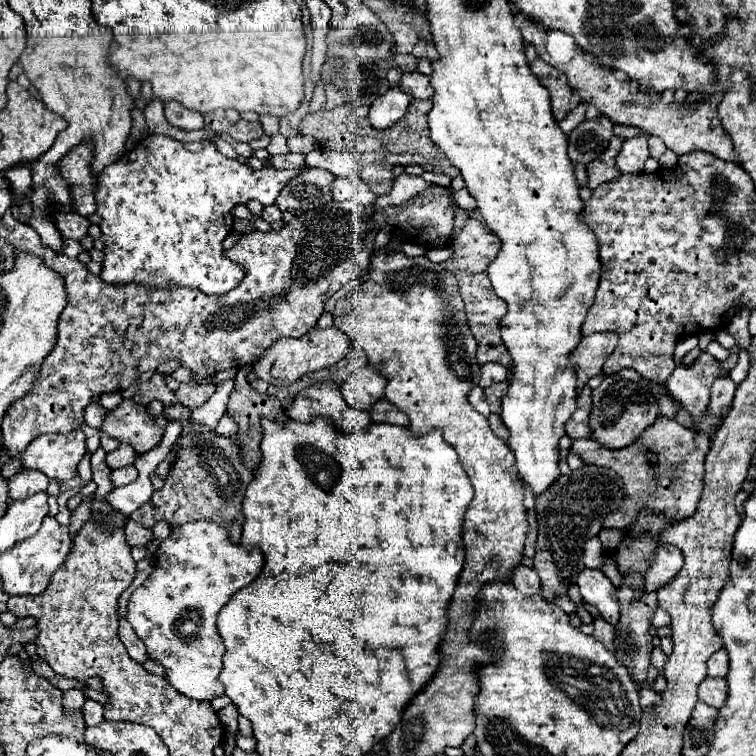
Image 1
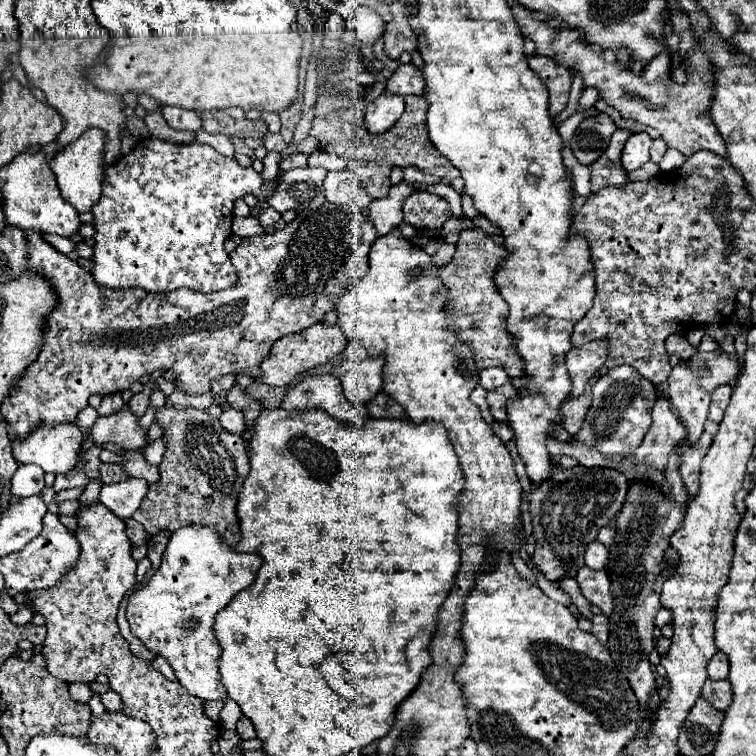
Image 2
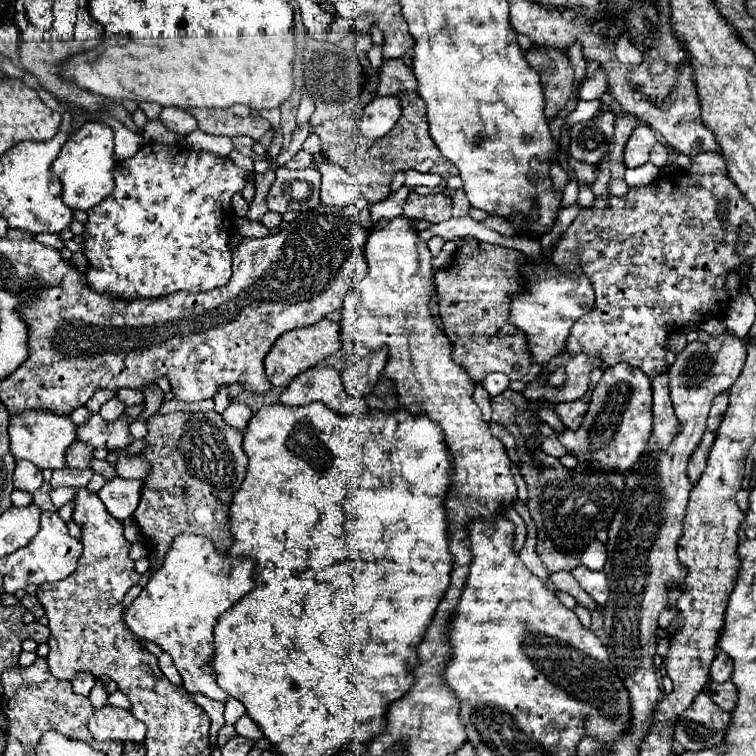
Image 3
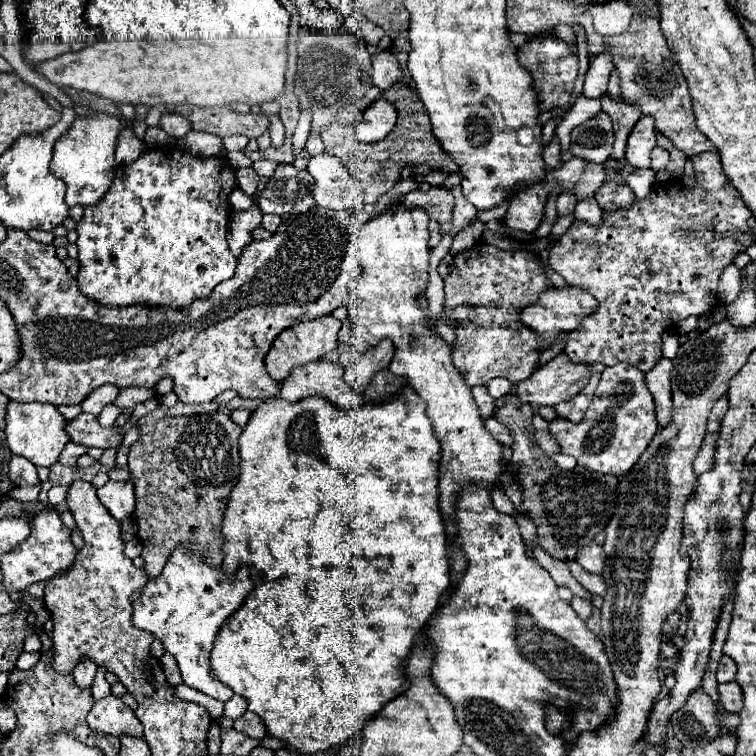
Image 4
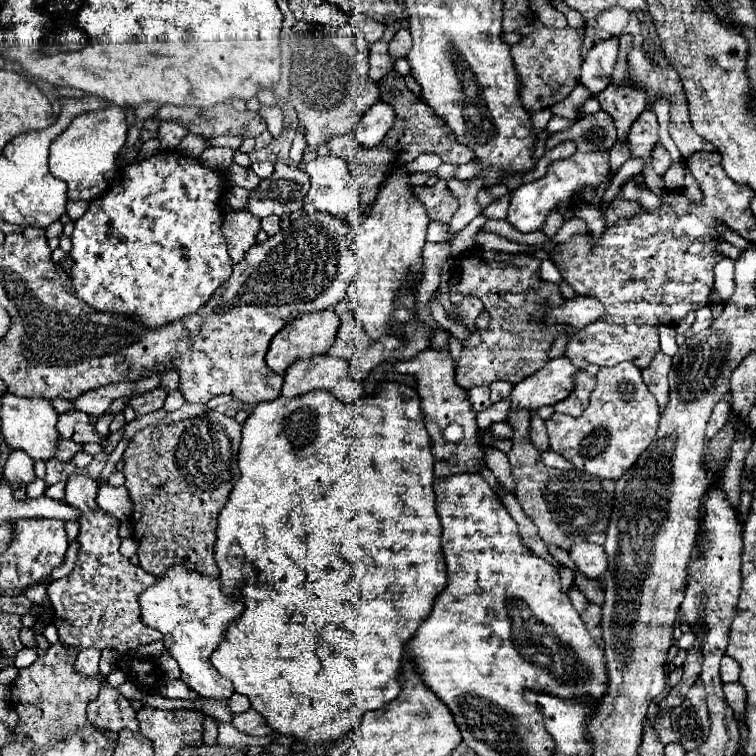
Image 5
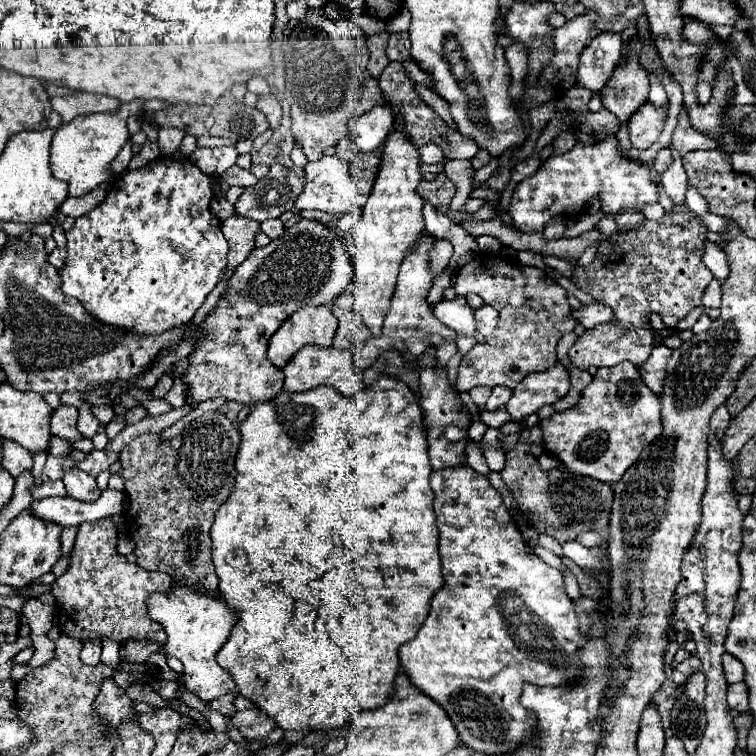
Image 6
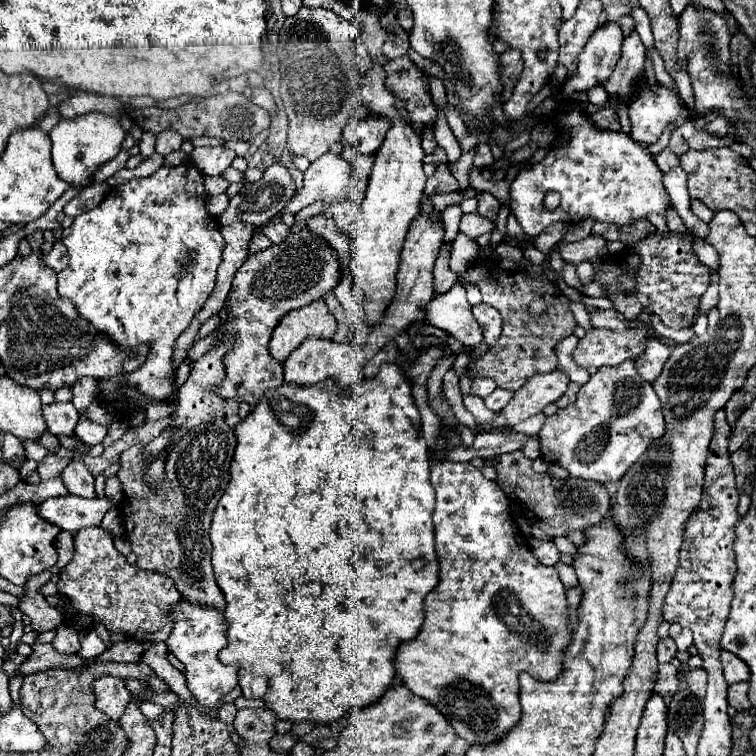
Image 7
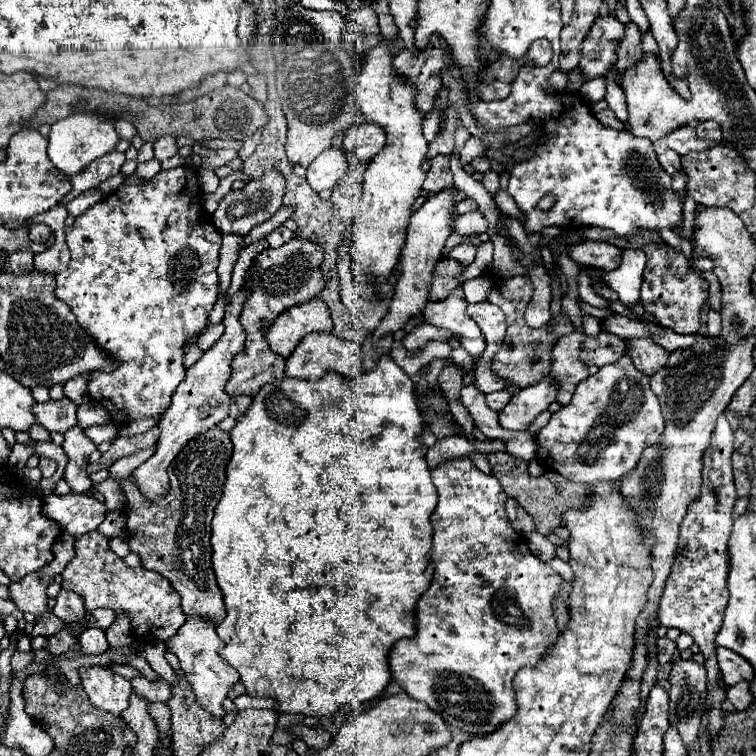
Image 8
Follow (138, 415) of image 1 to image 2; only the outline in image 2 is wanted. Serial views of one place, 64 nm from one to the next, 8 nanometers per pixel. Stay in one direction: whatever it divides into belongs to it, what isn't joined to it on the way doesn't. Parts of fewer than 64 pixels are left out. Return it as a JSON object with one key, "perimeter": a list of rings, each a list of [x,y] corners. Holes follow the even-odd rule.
{"perimeter":[[[124,404],[110,416],[98,418],[88,436],[92,436],[100,446],[106,442],[114,442],[124,450],[140,450],[148,444],[148,432],[140,426],[138,416],[130,412],[128,404]]]}

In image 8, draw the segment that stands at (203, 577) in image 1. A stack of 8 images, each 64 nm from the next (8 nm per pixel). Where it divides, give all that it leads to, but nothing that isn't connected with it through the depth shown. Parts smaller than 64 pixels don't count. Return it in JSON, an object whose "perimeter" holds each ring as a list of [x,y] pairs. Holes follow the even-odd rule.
{"perimeter":[[[198,614],[186,616],[186,624],[182,624],[178,632],[166,642],[166,648],[178,656],[180,666],[192,684],[192,692],[198,698],[198,704],[218,718],[224,716],[222,700],[226,698],[230,688],[238,682],[238,672],[228,662],[224,662],[218,654],[222,646],[224,642],[216,634],[216,622]]]}

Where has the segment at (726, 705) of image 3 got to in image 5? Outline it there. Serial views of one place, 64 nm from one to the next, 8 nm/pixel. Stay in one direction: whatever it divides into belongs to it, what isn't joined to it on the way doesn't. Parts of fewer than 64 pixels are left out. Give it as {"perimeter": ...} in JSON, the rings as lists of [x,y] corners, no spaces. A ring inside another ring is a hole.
{"perimeter":[[[732,682],[732,684],[724,684],[722,690],[724,690],[728,706],[736,714],[742,714],[746,710],[746,692],[744,692],[744,686],[740,682]]]}

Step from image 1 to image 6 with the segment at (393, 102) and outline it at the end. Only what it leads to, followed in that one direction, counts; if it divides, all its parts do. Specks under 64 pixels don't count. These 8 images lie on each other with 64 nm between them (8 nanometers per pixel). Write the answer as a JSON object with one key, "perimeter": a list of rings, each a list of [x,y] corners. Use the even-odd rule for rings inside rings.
{"perimeter":[[[374,106],[370,112],[350,122],[348,134],[362,152],[372,152],[386,140],[392,124],[394,124],[392,110]]]}

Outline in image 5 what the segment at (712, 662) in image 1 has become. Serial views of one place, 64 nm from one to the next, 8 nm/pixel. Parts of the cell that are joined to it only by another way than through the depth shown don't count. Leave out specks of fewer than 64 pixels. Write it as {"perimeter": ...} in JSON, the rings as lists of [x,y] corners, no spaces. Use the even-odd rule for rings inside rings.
{"perimeter":[[[724,656],[722,664],[720,664],[722,682],[736,682],[738,676],[740,676],[740,666],[730,656]]]}

